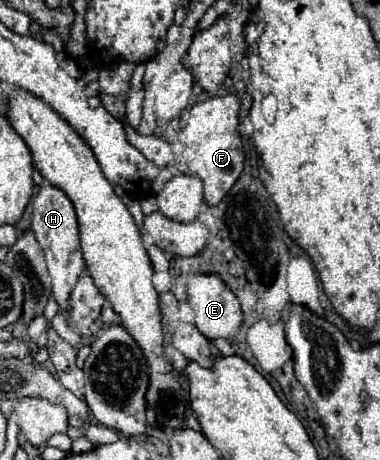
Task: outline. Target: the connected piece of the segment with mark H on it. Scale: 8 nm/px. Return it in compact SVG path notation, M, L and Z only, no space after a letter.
M46 183L36 193L36 197L32 199L32 231L46 253L46 263L52 277L52 299L56 299L60 307L66 311L70 307L70 293L86 265L78 243L78 219L72 203L68 201L62 189Z

